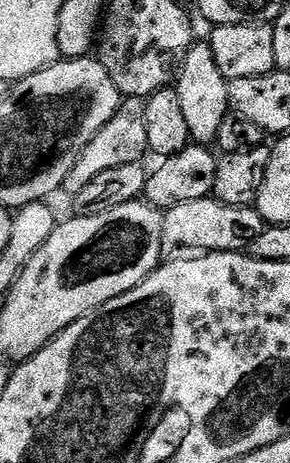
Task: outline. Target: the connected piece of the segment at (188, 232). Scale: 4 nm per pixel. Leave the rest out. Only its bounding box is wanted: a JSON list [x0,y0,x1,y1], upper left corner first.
[161,197,266,257]

